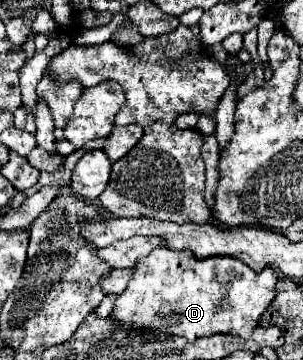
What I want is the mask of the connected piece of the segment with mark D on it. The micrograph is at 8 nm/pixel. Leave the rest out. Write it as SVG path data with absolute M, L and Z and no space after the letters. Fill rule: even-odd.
M153 249L133 265L127 289L117 295L111 317L121 327L159 329L185 337L189 343L217 333L249 339L263 311L275 299L277 275L273 269L255 273L243 261L231 257L207 257L197 261L189 251Z

